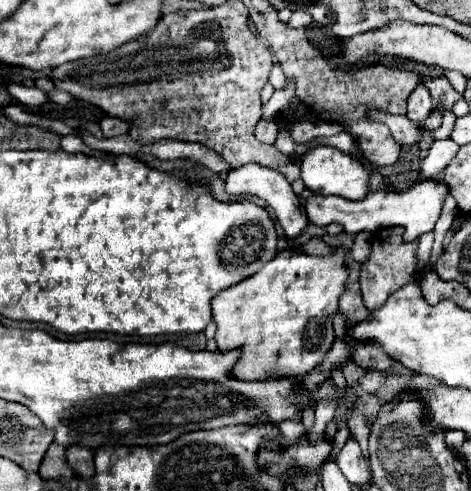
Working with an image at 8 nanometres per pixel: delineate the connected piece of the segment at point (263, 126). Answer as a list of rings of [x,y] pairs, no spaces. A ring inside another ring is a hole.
[[[266,120],[258,122],[258,126],[256,126],[256,138],[260,142],[274,144],[276,136],[278,136],[278,124],[276,122],[266,122]]]

